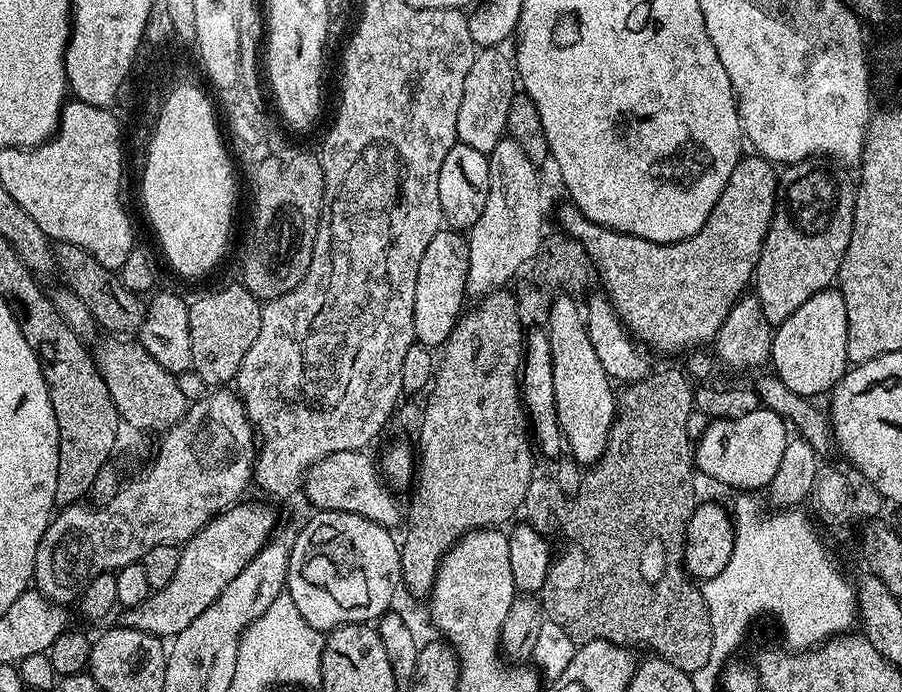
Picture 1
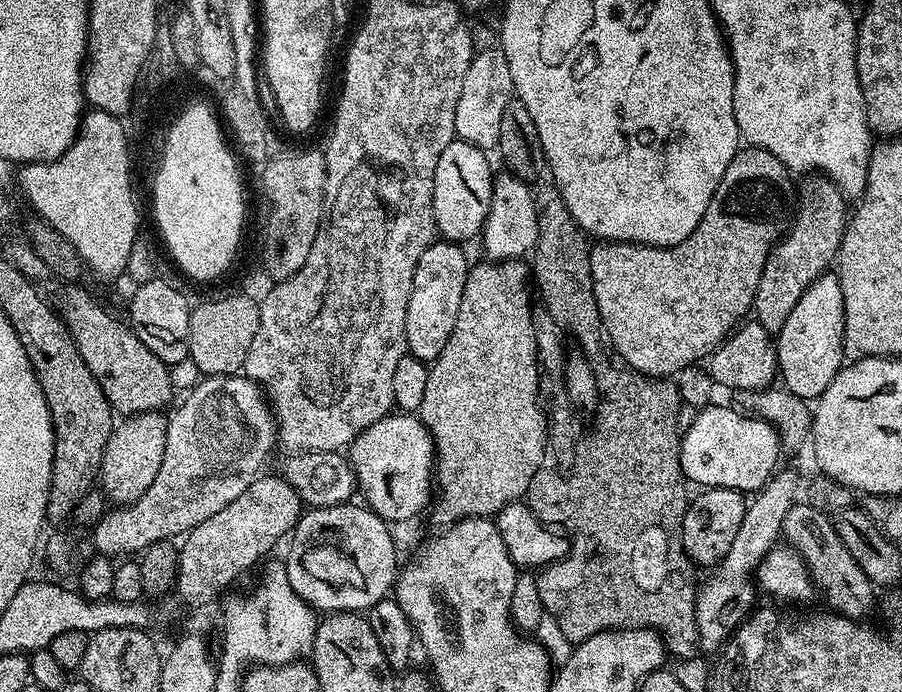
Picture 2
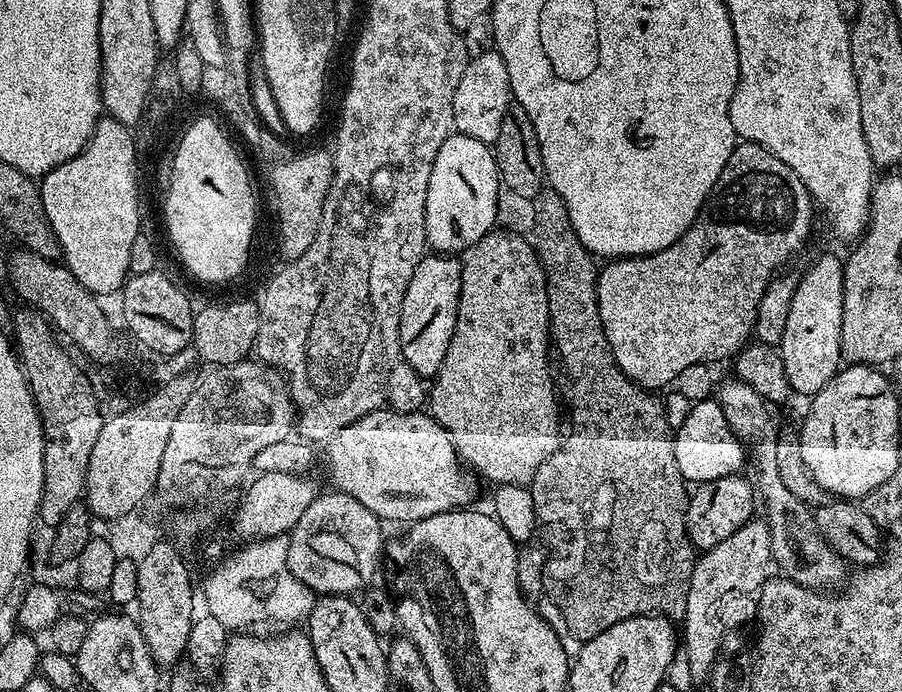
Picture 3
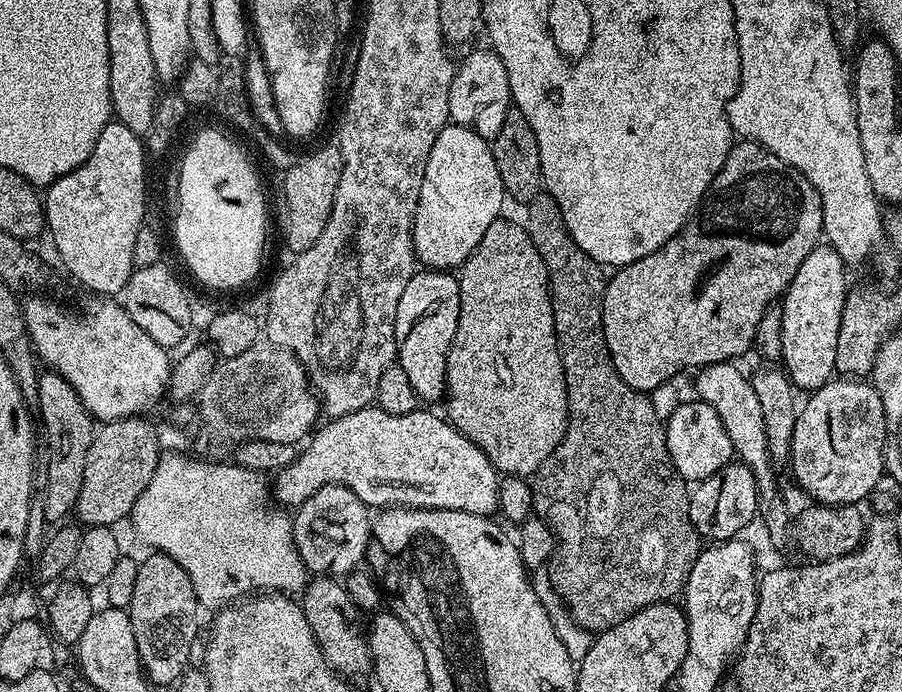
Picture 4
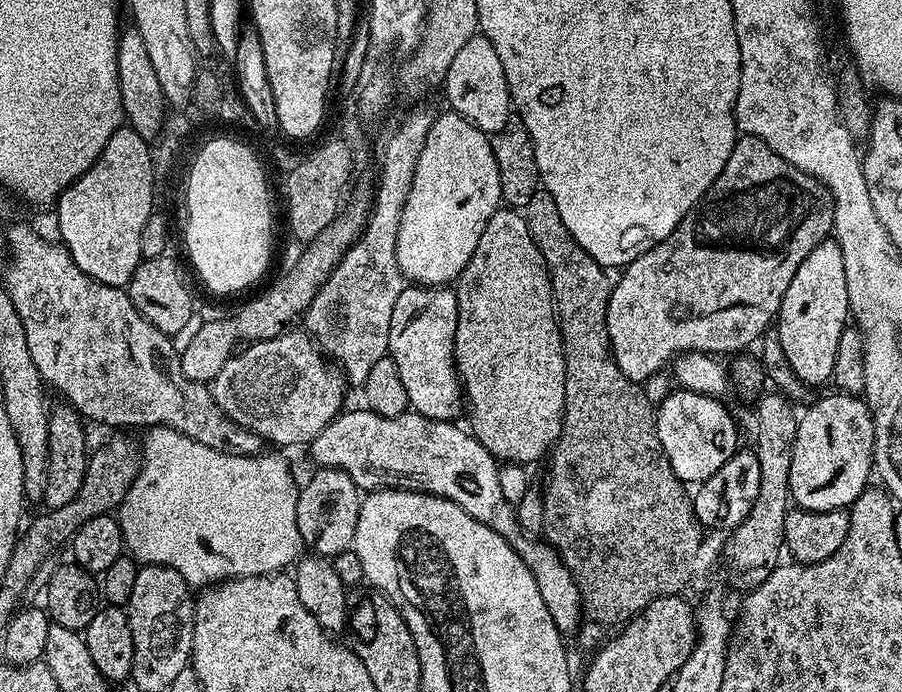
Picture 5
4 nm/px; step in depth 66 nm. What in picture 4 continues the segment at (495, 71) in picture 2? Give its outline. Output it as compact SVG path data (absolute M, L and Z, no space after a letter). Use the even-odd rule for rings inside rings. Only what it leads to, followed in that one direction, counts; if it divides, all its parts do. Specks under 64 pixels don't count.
M487 47L472 52L463 61L457 63L454 82L450 82L451 123L461 124L474 130L483 140L491 141L502 130L506 122L506 114L513 107L510 94L510 82L506 78L506 66L502 66L502 58Z

